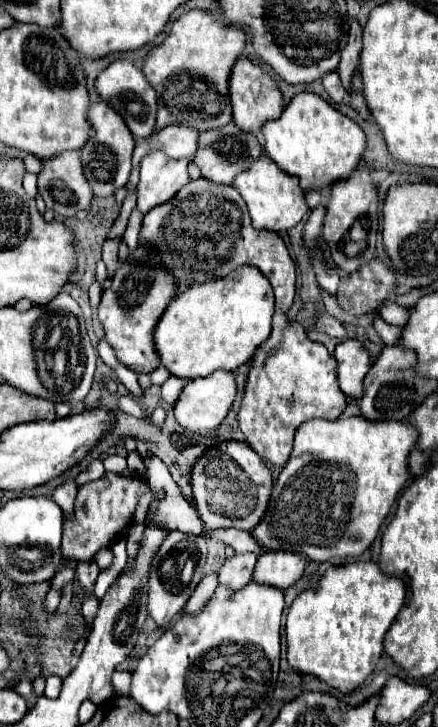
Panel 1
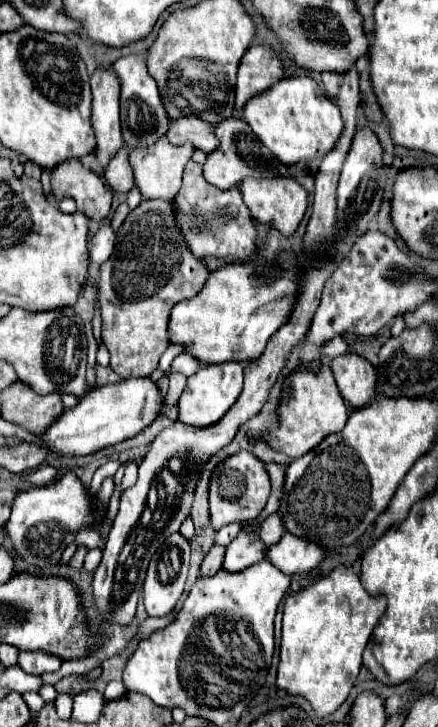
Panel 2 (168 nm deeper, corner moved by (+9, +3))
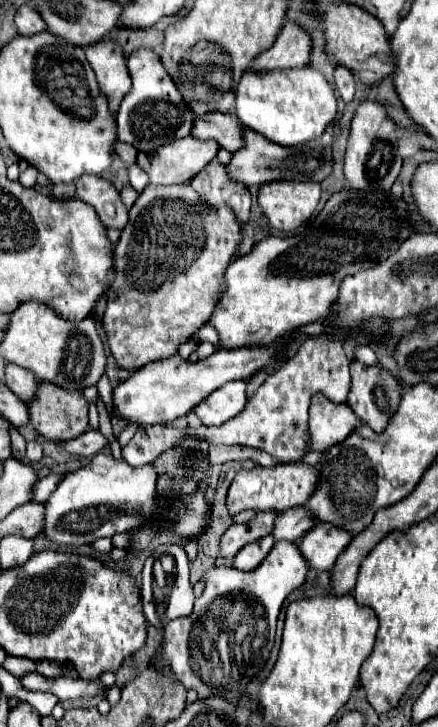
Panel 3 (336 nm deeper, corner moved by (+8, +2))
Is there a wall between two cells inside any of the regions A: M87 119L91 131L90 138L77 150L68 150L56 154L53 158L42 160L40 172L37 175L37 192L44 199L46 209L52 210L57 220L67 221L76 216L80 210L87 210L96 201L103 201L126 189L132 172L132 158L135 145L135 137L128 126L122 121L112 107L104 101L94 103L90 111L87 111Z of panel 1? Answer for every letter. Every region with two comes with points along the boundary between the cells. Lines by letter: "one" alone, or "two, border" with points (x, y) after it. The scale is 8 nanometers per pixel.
A: two, border (79, 151), (85, 180), (93, 189), (93, 196), (96, 200)

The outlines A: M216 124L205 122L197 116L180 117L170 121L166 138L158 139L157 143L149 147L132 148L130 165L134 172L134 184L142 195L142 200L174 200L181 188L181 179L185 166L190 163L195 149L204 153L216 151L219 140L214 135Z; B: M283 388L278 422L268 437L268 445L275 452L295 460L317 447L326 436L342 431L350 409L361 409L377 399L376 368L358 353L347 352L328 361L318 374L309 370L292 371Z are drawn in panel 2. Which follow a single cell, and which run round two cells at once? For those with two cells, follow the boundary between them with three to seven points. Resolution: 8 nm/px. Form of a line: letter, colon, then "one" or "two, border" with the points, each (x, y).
A: two, border (166, 137), (173, 144), (181, 144), (187, 141), (196, 148)
B: two, border (328, 363), (338, 391), (349, 409)

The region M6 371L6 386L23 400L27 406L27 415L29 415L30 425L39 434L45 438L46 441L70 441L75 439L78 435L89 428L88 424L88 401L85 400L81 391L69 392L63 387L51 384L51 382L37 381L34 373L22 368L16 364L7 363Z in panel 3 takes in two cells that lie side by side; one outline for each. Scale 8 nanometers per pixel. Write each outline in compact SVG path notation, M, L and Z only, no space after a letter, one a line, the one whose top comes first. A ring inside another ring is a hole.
M7 363L5 368L6 386L24 403L30 401L37 389L37 378L34 377L34 373L12 363Z
M37 381L35 395L30 401L26 401L27 415L29 415L30 425L46 441L70 441L89 428L88 424L88 401L85 400L81 391L69 392L63 387L51 384L51 382Z

